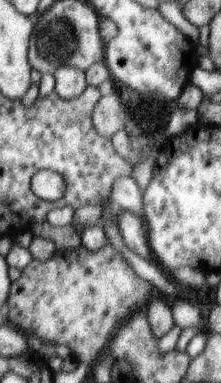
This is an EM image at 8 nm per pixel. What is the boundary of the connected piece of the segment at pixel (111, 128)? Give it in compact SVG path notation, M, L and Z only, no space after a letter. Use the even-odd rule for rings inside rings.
M117 92L101 96L100 102L96 104L96 108L92 112L92 120L95 122L96 132L109 139L121 128L129 127L125 123L125 110L121 108Z

